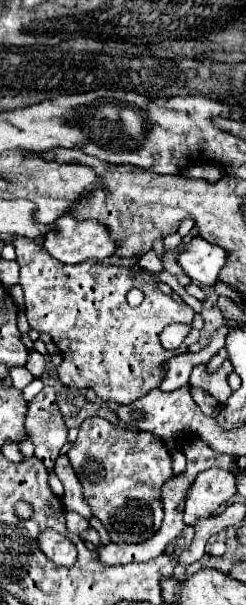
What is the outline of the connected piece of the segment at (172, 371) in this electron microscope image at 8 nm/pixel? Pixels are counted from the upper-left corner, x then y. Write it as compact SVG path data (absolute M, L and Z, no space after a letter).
M226 327L218 329L218 331L214 333L210 345L204 347L202 351L198 351L198 353L180 353L180 355L170 357L166 363L162 363L164 379L162 379L159 389L162 391L174 391L174 389L178 389L178 387L188 385L190 371L192 371L196 365L206 363L218 349L224 347L224 343L222 343L224 335L226 335Z

